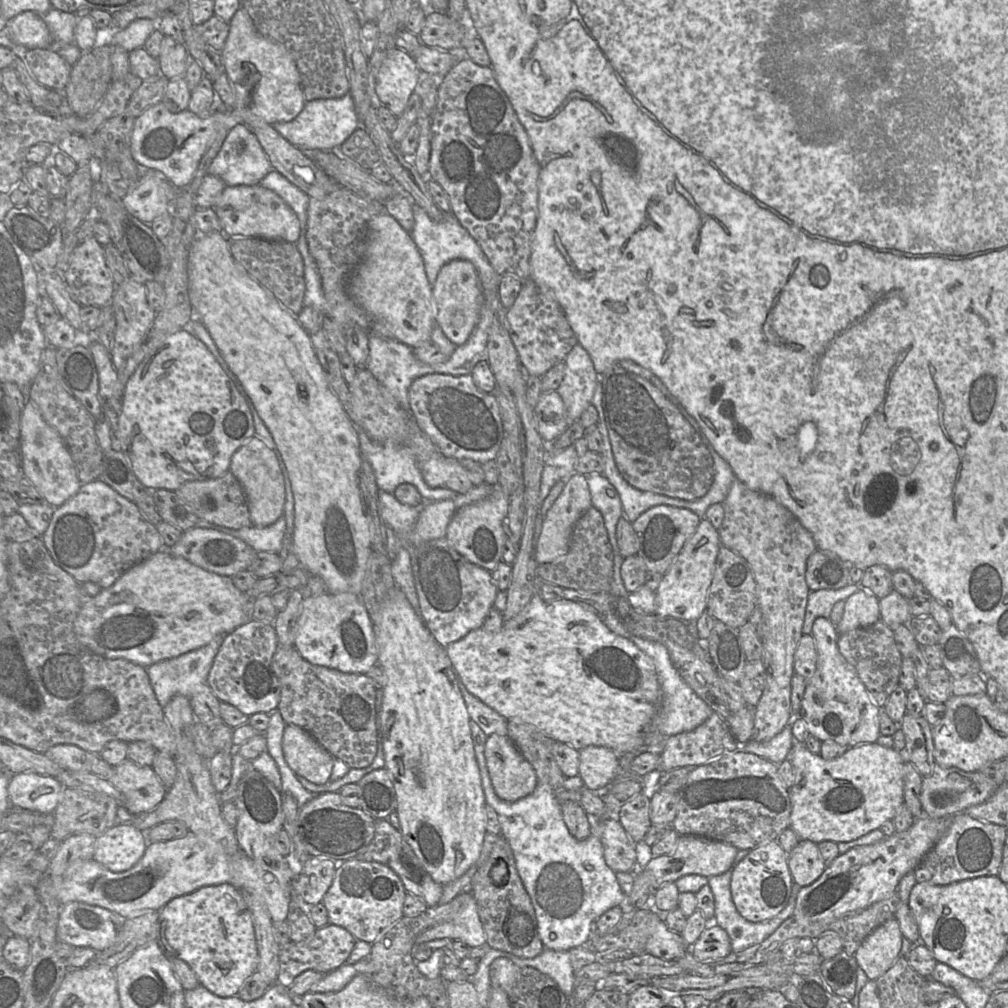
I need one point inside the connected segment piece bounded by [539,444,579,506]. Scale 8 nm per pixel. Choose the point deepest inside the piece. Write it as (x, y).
(556, 467)

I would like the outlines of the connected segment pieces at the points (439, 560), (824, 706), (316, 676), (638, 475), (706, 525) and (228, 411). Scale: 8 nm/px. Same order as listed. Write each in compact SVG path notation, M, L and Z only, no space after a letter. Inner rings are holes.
M446 537L426 541L419 546L412 547L411 570L419 603L418 614L439 645L446 648L449 644L465 637L469 632L482 627L498 592L491 572L466 560L448 543Z
M818 617L811 635L816 645L817 668L806 682L799 718L805 721L810 735L821 742L831 740L846 747L877 742L882 709L873 702L854 667L841 655L836 627L829 619Z
M294 646L277 648L272 670L280 684L276 710L286 725L302 728L350 769L365 768L372 763L377 752L376 690L368 676L313 665L304 660Z
M621 360L600 375L600 382L602 384L601 408L603 409L603 420L609 430L609 441L611 443L617 469L624 480L633 488L643 492L652 492L686 501L703 497L709 491L714 478L714 460L709 451L709 446L712 450L713 447L707 441L697 423L692 421L691 424L665 395L664 390L658 386L658 384L661 383L660 378L658 376L652 376L649 370L644 369L644 367L632 360Z
M703 518L663 575L655 591L654 614L665 618L680 619L685 623L694 623L707 610L709 588L720 546L718 529L709 520Z
M184 329L170 334L156 352L147 355L125 385L117 439L136 477L149 490L176 491L185 482L224 475L233 453L253 436L253 417L245 399L207 346Z

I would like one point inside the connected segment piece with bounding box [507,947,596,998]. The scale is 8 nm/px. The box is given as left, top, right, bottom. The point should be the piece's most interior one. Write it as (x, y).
(559, 965)

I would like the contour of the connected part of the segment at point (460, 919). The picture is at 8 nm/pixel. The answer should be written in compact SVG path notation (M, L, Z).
M472 893L470 894L471 898L454 918L420 933L415 940L415 945L443 938L460 940L469 947L485 944L486 934L478 914L475 898Z

